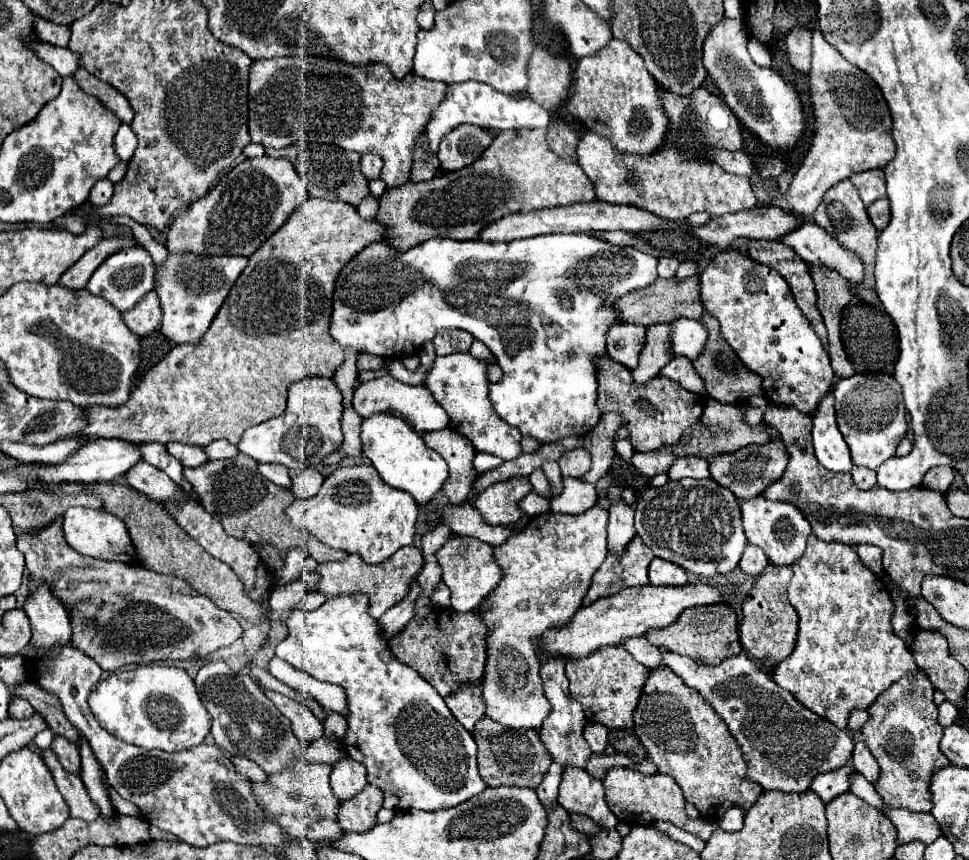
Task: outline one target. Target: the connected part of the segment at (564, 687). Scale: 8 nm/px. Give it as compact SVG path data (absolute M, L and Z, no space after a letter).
M552 659L542 663L540 667L540 677L544 681L544 693L552 705L550 715L544 719L542 727L540 727L540 739L544 743L544 747L548 749L548 753L552 755L552 761L558 763L562 769L566 767L578 767L584 769L588 759L590 759L590 747L586 745L584 739L584 725L586 725L586 715L584 709L578 701L572 699L570 691L568 691L568 679L564 675L564 659Z

